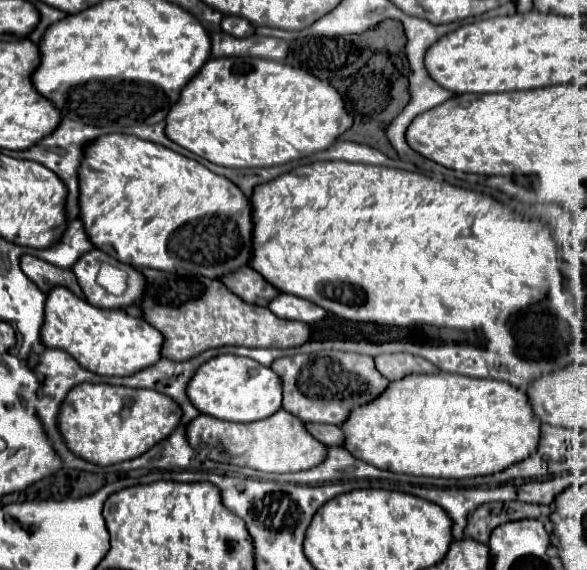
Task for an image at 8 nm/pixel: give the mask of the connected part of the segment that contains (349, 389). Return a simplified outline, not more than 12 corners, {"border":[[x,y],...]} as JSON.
{"border":[[370,355],[282,357],[282,407],[342,427],[390,381]]}

